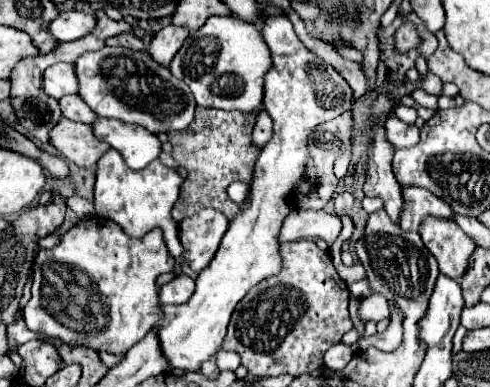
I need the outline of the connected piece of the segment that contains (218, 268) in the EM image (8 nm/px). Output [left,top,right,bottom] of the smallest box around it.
[158,17,352,371]

